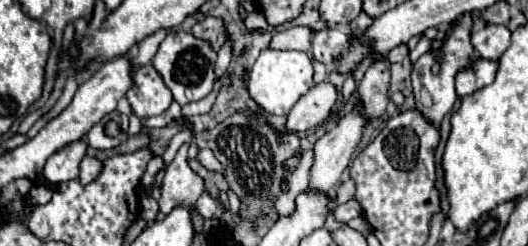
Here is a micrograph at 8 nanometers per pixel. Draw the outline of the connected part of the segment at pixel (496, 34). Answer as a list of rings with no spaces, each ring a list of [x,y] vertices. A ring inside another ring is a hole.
[[[490,25],[474,31],[472,47],[484,59],[500,59],[510,45],[510,29],[506,25]]]

